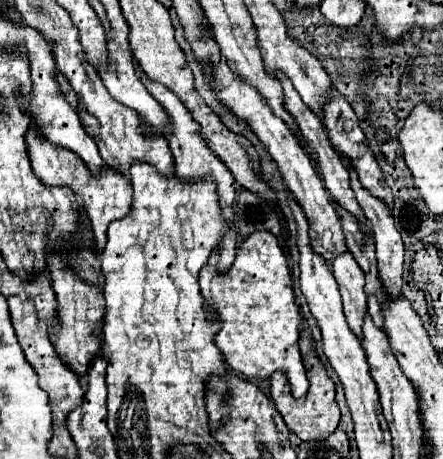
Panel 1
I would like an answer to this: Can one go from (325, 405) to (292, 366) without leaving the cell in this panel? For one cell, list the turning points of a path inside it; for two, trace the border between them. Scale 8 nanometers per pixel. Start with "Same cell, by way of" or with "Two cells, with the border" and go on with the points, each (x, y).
Two cells, with the border (269, 379), (275, 372), (283, 371), (286, 374), (286, 379), (289, 379), (293, 396), (295, 398), (302, 398), (309, 389), (304, 362)

